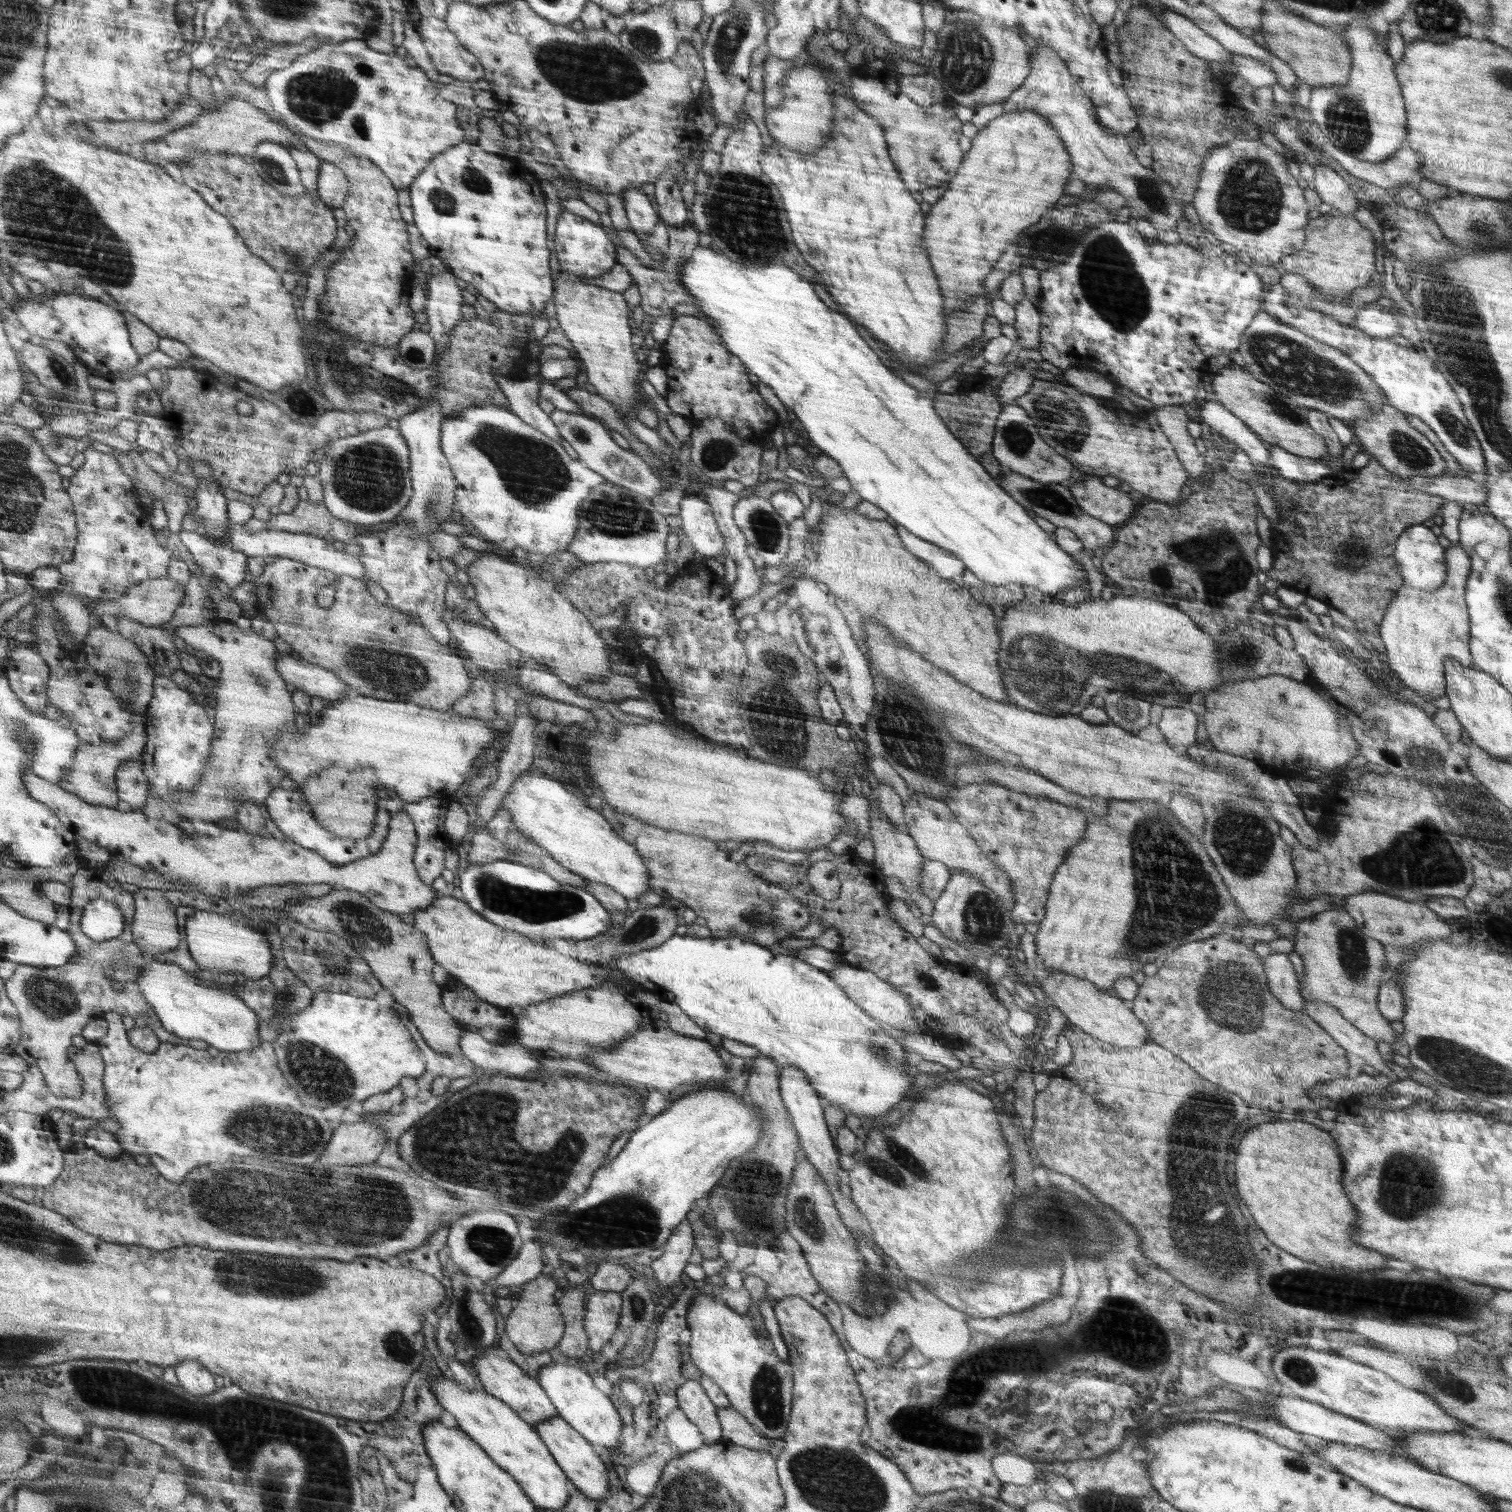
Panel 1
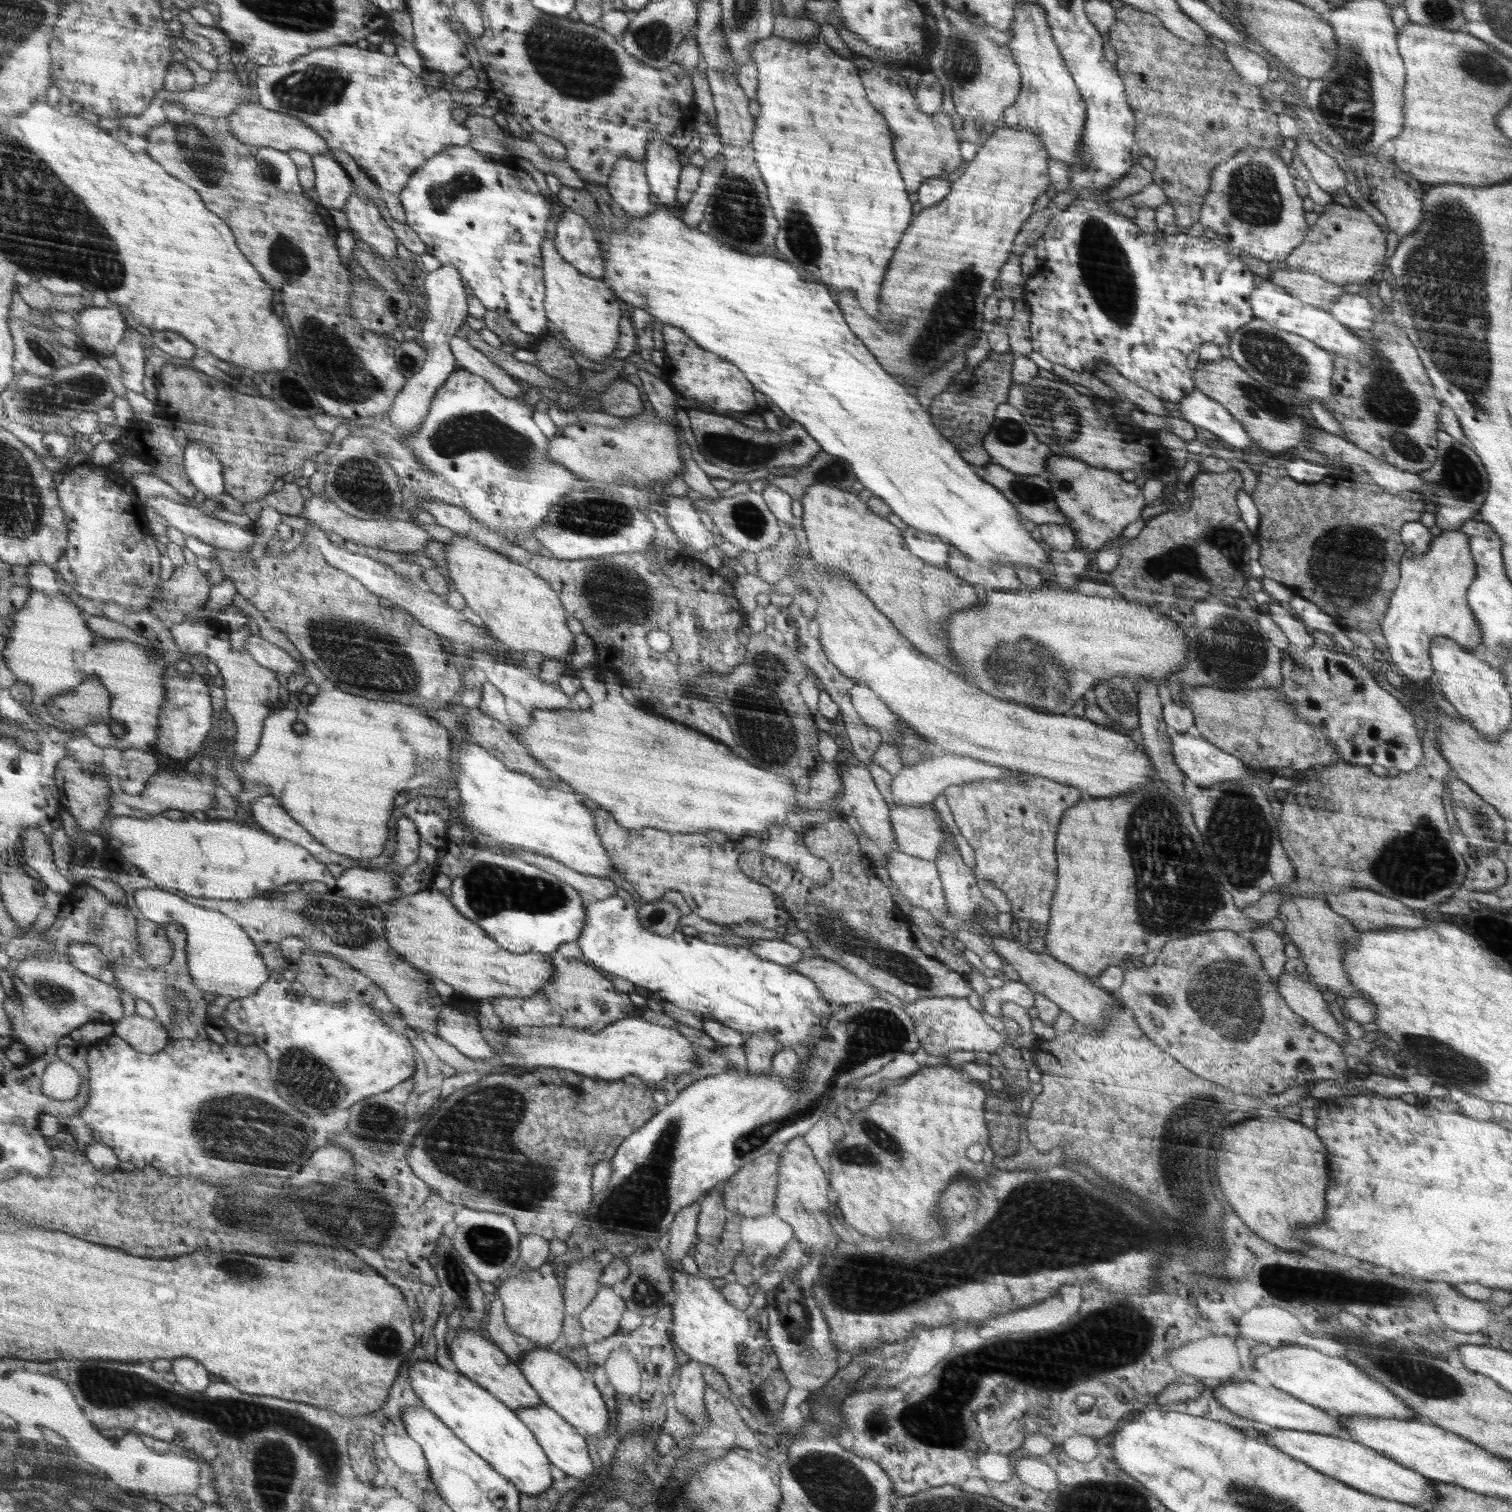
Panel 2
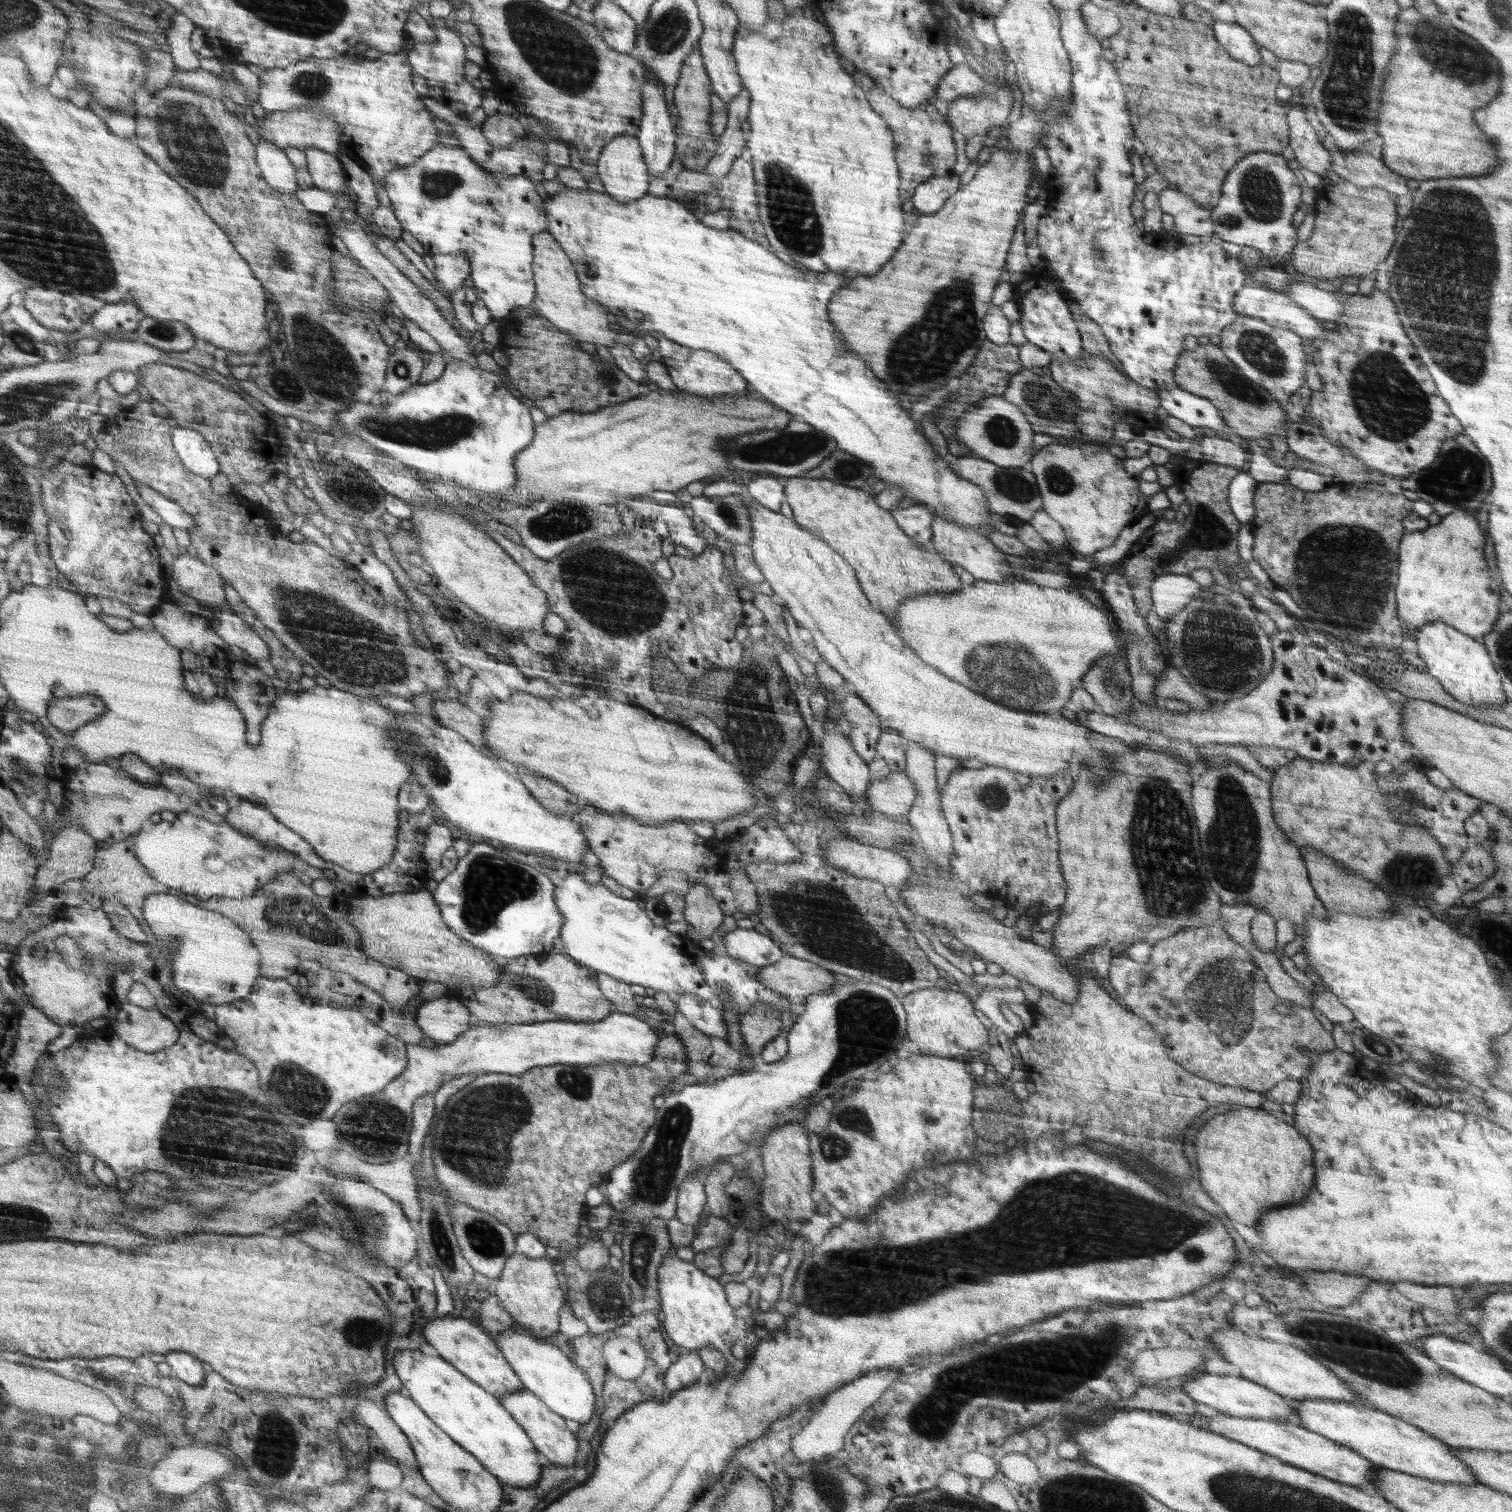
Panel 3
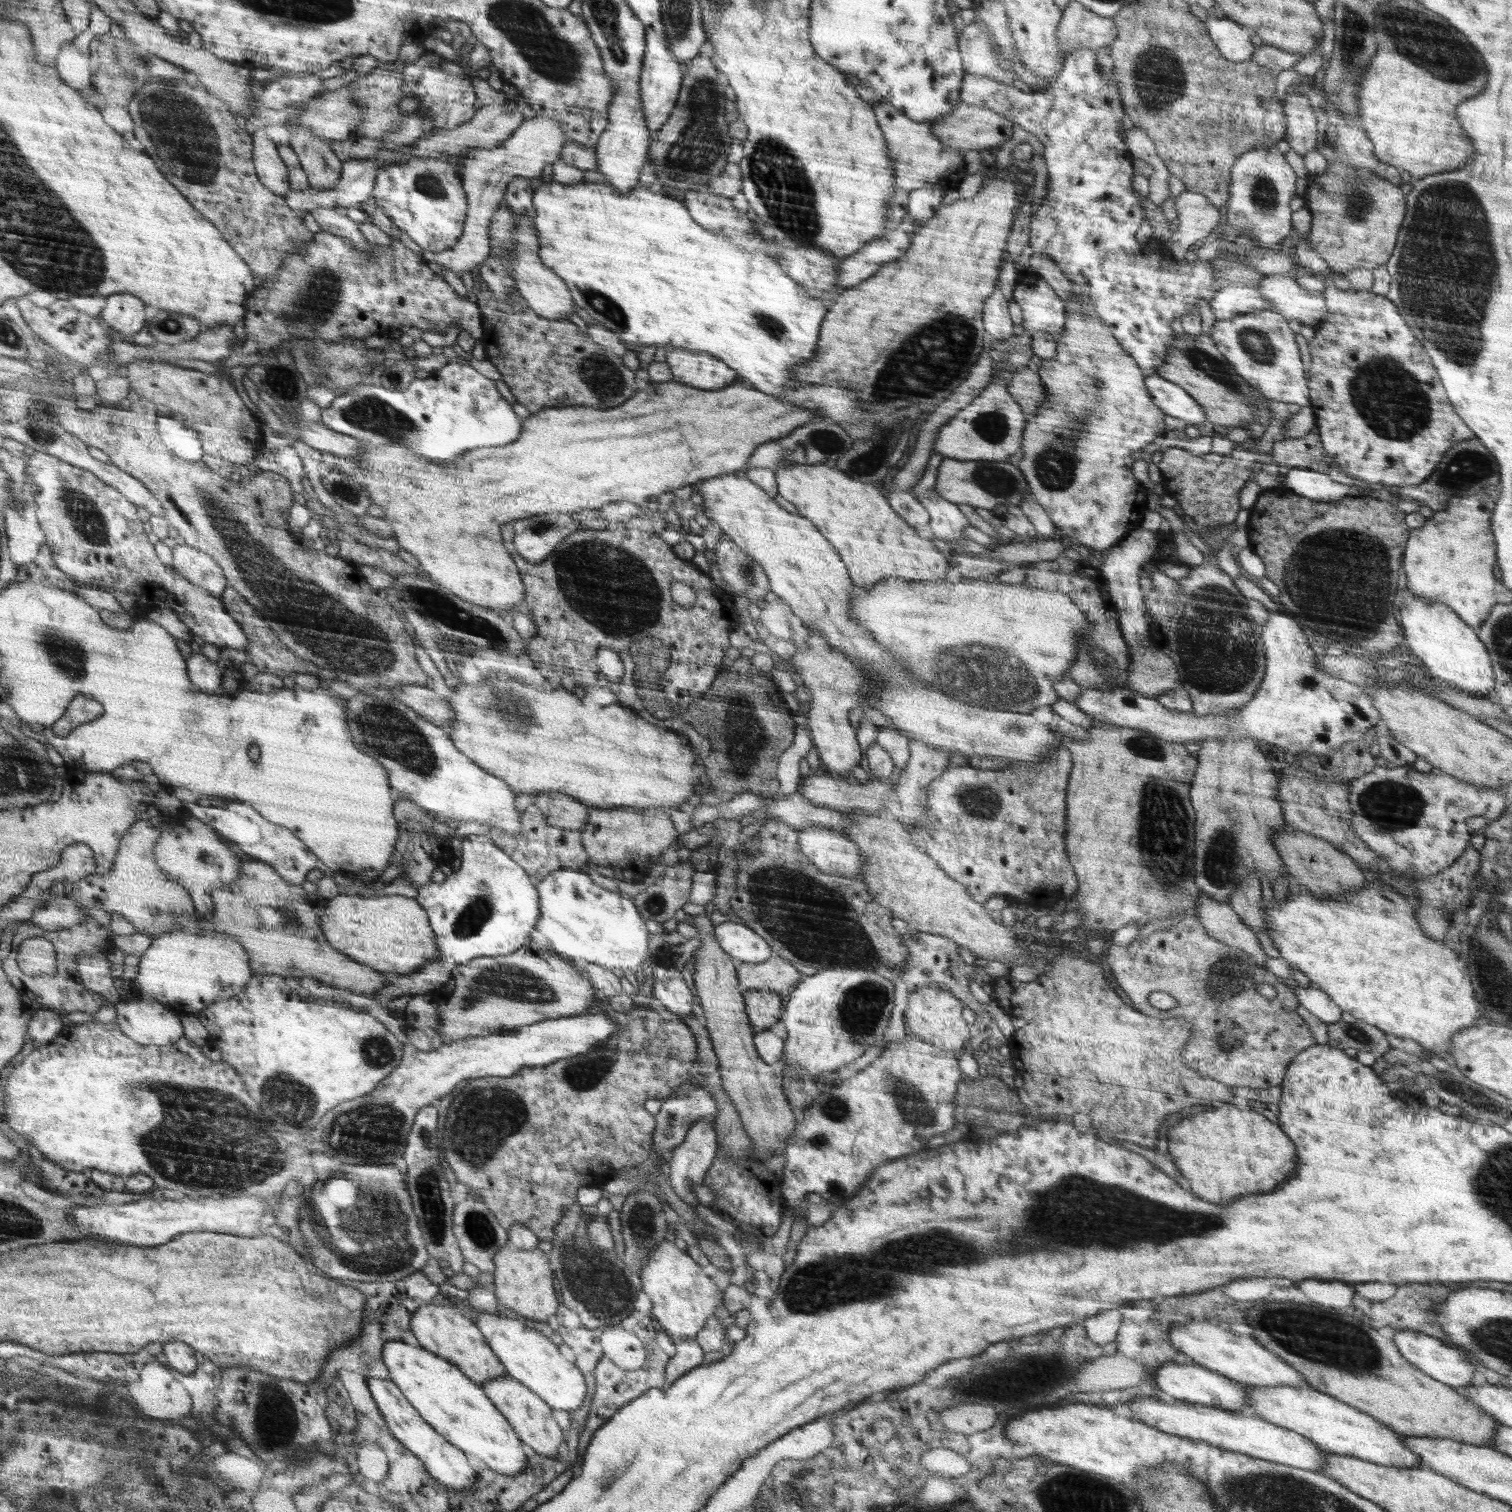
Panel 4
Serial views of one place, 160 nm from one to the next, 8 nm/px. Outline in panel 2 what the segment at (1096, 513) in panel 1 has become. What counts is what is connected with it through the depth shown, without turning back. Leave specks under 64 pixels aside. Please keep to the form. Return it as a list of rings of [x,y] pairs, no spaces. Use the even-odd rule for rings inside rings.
[[[1050,456],[1050,460],[1045,463],[1045,478],[1048,484],[1051,484],[1050,490],[1052,490],[1060,512],[1069,520],[1067,526],[1075,533],[1076,548],[1086,550],[1090,554],[1094,554],[1107,542],[1114,540],[1116,536],[1120,536],[1122,530],[1128,524],[1132,524],[1132,520],[1140,518],[1140,512],[1144,508],[1142,489],[1133,482],[1124,482],[1120,478],[1120,472],[1112,472],[1107,468],[1092,468],[1092,466],[1088,466],[1080,460],[1068,458],[1068,456]]]

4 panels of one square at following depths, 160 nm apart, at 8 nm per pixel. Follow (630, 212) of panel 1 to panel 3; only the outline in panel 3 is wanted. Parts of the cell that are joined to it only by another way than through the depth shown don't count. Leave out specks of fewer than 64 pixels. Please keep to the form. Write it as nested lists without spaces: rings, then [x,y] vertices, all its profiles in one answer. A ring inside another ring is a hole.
[[[620,133],[602,149],[597,162],[598,176],[606,189],[606,193],[616,202],[630,204],[648,192],[648,174],[642,154],[641,143],[636,135]]]

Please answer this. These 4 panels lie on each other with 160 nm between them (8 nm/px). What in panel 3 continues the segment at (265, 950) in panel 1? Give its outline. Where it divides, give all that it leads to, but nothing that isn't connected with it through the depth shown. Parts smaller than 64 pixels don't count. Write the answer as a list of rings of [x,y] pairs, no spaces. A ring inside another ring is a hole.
[[[166,893],[150,895],[145,904],[145,915],[153,928],[154,940],[181,942],[171,960],[177,987],[189,992],[195,1004],[220,1006],[248,997],[257,982],[258,970],[261,970],[261,953],[235,919],[210,910],[210,907],[204,909]]]

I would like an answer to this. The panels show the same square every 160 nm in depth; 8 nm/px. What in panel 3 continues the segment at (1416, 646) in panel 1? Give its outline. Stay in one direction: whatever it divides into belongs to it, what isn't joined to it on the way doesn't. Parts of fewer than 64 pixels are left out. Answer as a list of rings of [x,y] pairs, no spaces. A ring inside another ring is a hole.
[[[1462,510],[1451,511],[1436,525],[1423,531],[1408,533],[1399,542],[1399,579],[1395,588],[1397,615],[1406,622],[1410,634],[1415,635],[1424,624],[1445,622],[1456,630],[1478,638],[1492,630],[1493,622],[1501,613],[1500,584],[1488,574],[1484,558],[1486,535],[1480,529],[1476,514]]]

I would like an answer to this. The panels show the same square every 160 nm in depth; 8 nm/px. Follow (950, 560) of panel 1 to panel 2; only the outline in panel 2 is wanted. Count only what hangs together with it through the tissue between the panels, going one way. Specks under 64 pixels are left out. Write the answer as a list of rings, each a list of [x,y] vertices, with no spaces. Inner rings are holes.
[[[908,527],[904,532],[905,541],[908,547],[918,558],[948,569],[949,548],[950,544],[944,542],[939,536],[935,534],[928,534],[922,532],[916,527]]]

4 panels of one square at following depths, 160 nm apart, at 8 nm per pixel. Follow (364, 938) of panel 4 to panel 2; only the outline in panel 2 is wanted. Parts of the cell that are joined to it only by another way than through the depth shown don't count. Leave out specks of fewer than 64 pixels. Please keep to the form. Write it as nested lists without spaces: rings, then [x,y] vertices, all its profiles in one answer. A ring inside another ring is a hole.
[[[436,888],[411,895],[398,896],[397,899],[387,902],[387,909],[382,911],[385,915],[386,940],[406,962],[410,963],[410,966],[417,968],[424,974],[428,973],[430,976],[447,982],[457,992],[476,1000],[532,996],[551,981],[554,969],[556,969],[551,953],[525,952],[524,954],[514,954],[509,950],[504,950],[498,943],[494,942],[494,939],[490,939],[486,931],[482,930],[476,922],[466,918],[453,905],[452,899],[448,898],[446,892],[441,892]]]

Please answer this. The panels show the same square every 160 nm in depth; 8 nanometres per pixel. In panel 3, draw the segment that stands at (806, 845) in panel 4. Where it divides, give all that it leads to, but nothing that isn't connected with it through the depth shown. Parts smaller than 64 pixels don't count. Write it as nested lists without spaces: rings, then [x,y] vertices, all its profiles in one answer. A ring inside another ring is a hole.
[[[832,839],[825,844],[825,860],[838,869],[845,870],[856,878],[877,879],[886,886],[904,890],[911,875],[909,862],[892,849],[862,844],[855,839]]]

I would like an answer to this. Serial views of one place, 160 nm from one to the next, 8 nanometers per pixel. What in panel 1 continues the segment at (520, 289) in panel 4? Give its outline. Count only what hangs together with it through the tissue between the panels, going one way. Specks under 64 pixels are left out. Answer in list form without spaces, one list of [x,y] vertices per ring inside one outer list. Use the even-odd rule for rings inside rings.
[[[560,269],[557,276],[553,296],[556,320],[584,363],[589,387],[614,404],[621,414],[631,417],[633,410],[642,405],[636,386],[642,369],[632,352],[632,330],[628,326],[628,304],[624,296],[621,292],[579,281],[567,270]]]

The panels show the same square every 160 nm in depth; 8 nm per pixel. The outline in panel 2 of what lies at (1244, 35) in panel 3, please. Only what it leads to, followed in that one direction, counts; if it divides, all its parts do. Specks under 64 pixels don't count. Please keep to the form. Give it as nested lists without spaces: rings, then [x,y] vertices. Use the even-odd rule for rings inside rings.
[[[1232,43],[1226,44],[1225,54],[1233,64],[1234,70],[1243,79],[1253,85],[1258,85],[1260,88],[1264,84],[1269,84],[1270,68],[1267,60],[1262,55]]]

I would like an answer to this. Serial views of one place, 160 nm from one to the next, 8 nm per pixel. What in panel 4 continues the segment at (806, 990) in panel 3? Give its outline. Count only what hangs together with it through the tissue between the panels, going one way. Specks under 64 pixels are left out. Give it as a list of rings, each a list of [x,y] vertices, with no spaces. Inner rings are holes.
[[[774,954],[761,963],[741,963],[737,968],[737,978],[747,990],[768,989],[782,994],[800,984],[804,976],[792,963]]]

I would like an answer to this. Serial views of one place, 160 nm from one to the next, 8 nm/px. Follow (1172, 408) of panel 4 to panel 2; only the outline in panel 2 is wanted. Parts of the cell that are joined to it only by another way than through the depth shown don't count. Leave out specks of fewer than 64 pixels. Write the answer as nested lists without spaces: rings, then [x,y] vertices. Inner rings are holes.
[[[1195,390],[1171,405],[1174,413],[1194,426],[1209,430],[1233,448],[1243,450],[1255,444],[1238,422],[1218,401]]]

